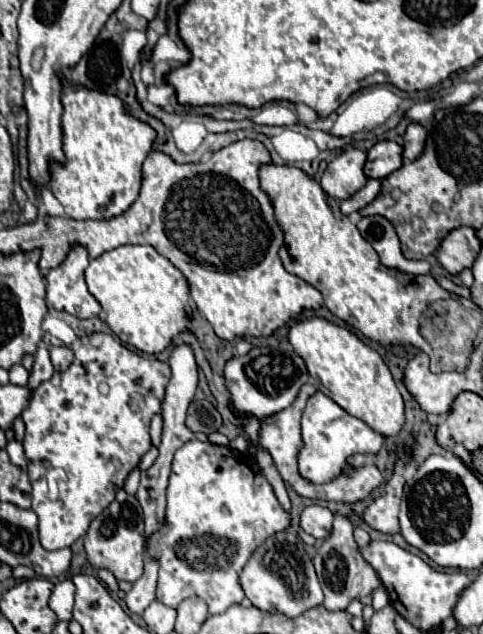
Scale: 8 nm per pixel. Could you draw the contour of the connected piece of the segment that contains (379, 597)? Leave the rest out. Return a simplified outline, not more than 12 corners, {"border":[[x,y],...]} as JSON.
{"border":[[379,584],[373,592],[373,608],[389,604],[385,586]]}

